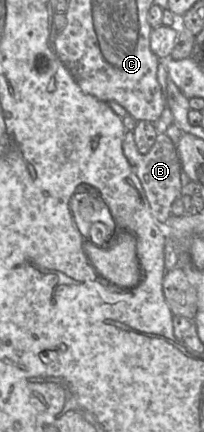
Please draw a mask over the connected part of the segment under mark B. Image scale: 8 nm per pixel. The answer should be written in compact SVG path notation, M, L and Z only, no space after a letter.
M126 131L122 147L132 170L141 182L153 216L159 223L164 224L172 215L171 207L174 200L183 196L181 161L176 146L165 133L158 134L152 148L146 154L142 154L137 149L133 131Z

